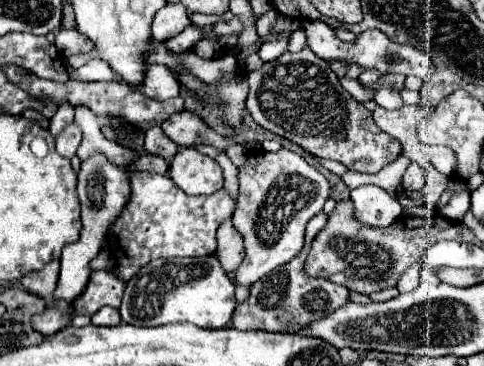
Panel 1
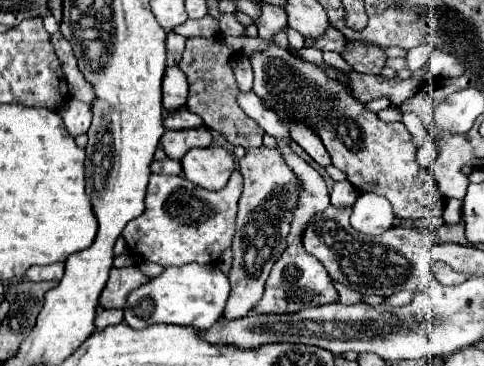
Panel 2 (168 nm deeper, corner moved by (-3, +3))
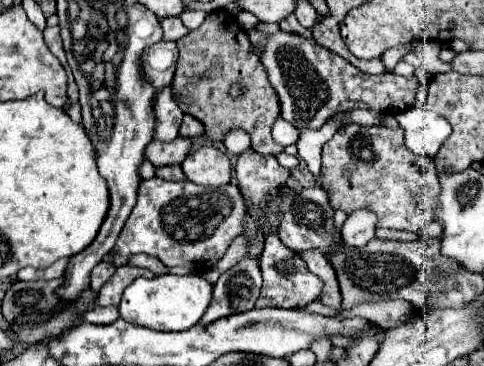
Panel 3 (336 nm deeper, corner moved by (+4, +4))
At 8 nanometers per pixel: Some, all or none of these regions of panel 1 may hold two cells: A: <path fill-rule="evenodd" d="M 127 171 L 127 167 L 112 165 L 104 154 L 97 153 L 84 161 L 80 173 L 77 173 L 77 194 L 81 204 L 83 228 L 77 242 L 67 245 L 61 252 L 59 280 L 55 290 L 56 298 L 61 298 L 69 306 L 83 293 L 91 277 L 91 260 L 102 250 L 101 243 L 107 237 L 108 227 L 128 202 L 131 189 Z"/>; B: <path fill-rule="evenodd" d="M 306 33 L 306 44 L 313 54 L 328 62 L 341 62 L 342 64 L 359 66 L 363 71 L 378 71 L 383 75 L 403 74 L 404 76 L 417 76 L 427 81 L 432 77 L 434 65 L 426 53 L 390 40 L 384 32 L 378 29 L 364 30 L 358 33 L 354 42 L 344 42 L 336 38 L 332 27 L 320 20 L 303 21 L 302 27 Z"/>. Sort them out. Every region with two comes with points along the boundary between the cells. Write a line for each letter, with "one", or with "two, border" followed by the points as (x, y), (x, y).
A: one
B: one

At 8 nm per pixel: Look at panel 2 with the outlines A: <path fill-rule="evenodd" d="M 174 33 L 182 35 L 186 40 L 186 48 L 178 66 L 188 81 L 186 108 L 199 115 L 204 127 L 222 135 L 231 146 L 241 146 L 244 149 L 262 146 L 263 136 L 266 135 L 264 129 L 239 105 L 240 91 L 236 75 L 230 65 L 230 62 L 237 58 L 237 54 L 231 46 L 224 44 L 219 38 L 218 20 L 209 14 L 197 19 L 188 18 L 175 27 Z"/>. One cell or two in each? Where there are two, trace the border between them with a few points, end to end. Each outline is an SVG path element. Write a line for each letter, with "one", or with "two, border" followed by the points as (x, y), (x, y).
A: two, border (218, 36), (191, 36), (186, 40)

